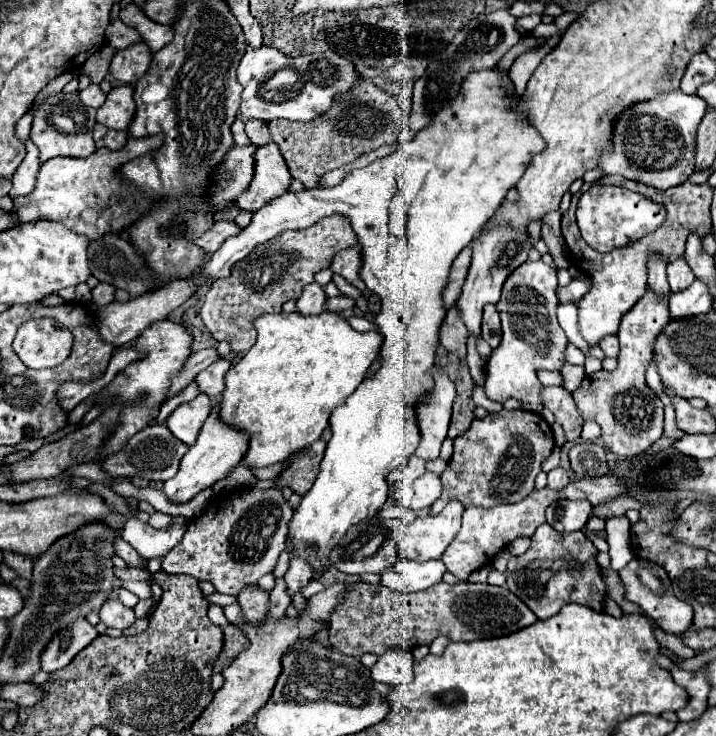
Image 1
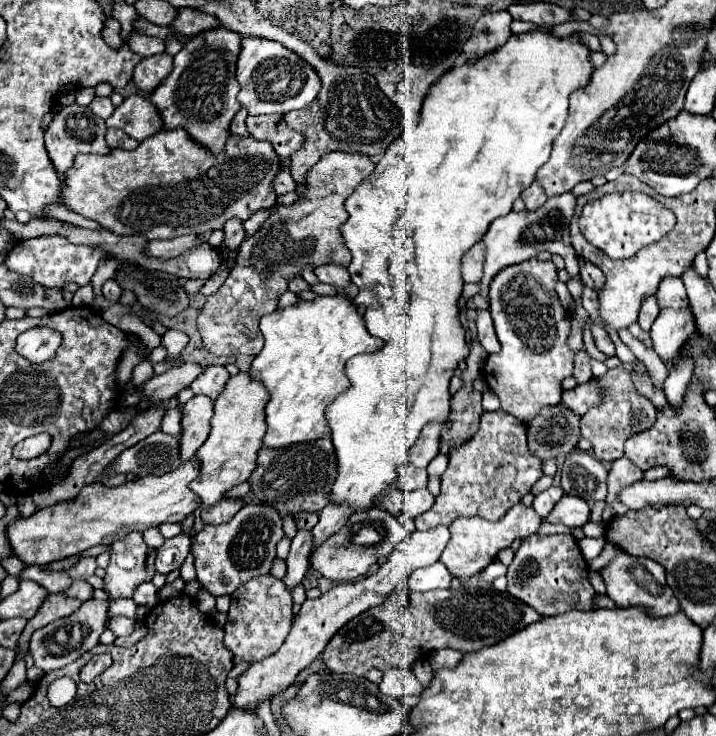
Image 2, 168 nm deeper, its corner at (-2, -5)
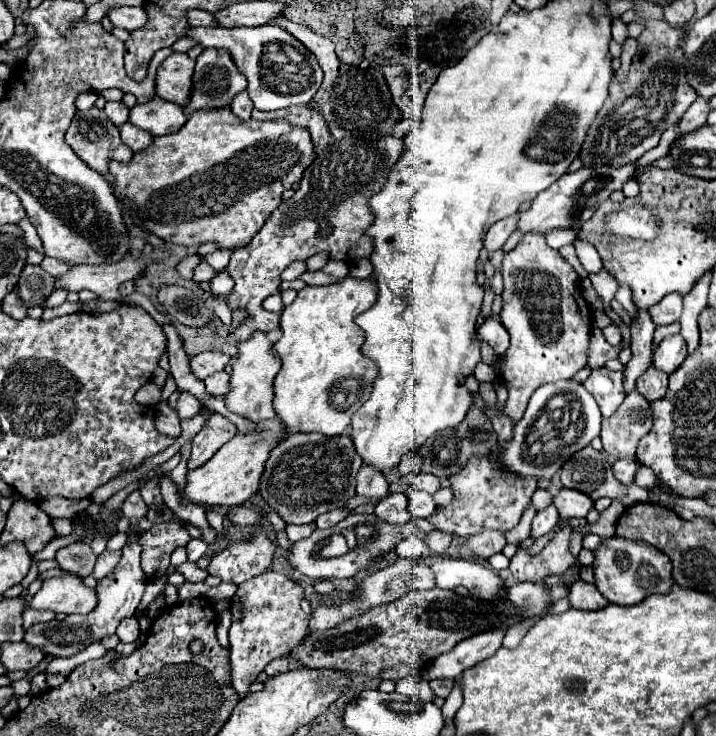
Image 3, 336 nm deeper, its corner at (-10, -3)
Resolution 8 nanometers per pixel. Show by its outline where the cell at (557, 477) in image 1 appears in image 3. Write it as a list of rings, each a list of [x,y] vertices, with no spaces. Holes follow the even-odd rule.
[[[551,504],[549,508],[545,508],[545,510],[541,510],[541,512],[535,514],[529,536],[535,538],[535,540],[541,538],[541,536],[545,536],[549,530],[553,530],[557,526],[557,522],[559,522],[559,512]]]

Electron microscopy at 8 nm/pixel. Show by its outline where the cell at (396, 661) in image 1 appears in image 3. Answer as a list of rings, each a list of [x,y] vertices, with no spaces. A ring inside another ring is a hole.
[[[409,676],[409,678],[401,678],[397,684],[397,692],[415,698],[415,700],[423,700],[423,702],[431,702],[435,698],[435,694],[431,692],[429,684],[425,680],[419,680],[417,676]]]

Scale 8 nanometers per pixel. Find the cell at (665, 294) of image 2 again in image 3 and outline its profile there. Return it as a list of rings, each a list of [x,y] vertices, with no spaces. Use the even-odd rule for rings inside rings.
[[[667,294],[667,298],[663,298],[659,304],[649,308],[649,314],[655,326],[663,326],[679,320],[681,310],[683,310],[683,298],[679,294]]]

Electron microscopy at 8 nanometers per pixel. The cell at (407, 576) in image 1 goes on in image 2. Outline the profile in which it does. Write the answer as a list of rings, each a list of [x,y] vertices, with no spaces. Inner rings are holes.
[[[437,562],[427,568],[415,570],[409,578],[409,590],[427,592],[427,590],[435,590],[435,588],[449,588],[451,578],[453,576],[449,574],[449,570],[441,562]]]

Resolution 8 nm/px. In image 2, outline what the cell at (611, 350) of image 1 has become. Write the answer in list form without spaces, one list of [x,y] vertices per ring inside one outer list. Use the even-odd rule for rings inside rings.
[[[593,326],[593,338],[595,338],[595,344],[597,344],[597,348],[605,354],[605,356],[615,356],[615,344],[611,342],[611,338],[609,338],[609,334],[607,334],[607,330],[605,328],[601,328],[601,326]]]

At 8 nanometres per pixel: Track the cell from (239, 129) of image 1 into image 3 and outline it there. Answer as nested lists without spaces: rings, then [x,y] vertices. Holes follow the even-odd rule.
[[[245,90],[239,92],[239,94],[233,98],[231,110],[233,110],[233,114],[237,114],[241,120],[249,120],[249,118],[251,118],[253,102],[251,102],[251,98],[249,98],[249,94],[247,94]]]

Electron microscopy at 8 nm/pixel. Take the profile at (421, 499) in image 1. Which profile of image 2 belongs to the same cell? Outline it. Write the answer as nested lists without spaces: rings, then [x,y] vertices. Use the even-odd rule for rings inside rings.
[[[421,488],[421,490],[415,490],[415,492],[407,494],[403,510],[407,510],[413,518],[417,518],[419,514],[431,510],[433,504],[435,504],[435,496],[427,488]]]

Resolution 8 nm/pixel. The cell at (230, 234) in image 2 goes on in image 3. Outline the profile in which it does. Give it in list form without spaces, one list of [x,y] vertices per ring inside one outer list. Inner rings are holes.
[[[223,270],[223,272],[211,282],[211,292],[213,292],[215,296],[225,296],[225,294],[231,294],[231,290],[233,290],[233,280],[231,280],[231,276],[227,274],[227,270]]]

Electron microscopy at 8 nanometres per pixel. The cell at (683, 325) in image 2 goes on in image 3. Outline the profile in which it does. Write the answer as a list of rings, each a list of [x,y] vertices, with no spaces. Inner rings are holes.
[[[679,334],[667,336],[659,342],[659,346],[653,352],[653,366],[659,368],[665,374],[671,374],[677,370],[677,366],[687,356],[687,346]]]

